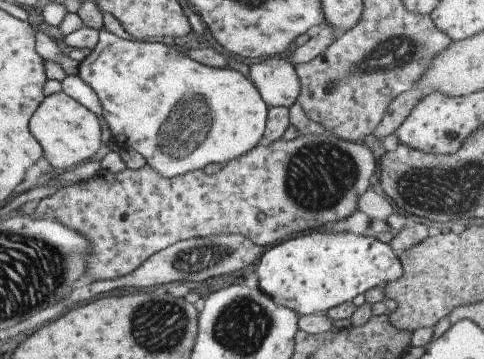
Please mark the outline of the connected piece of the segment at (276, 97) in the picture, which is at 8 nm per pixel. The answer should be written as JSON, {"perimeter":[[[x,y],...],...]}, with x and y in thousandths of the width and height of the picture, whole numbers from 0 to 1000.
{"perimeter":[[[558,159],[521,181],[506,203],[556,298],[585,295],[597,304],[614,281],[620,226],[595,167]]]}

